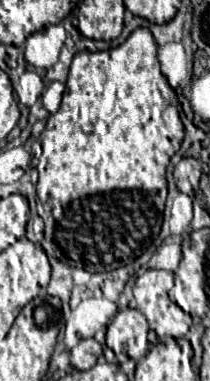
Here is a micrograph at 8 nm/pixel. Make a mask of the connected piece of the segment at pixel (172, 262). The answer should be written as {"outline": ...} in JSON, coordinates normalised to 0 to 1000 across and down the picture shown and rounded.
{"outline":[[[795,625],[748,659],[738,703],[829,714],[852,698],[862,675],[862,640],[814,627],[810,648],[810,625]]]}

